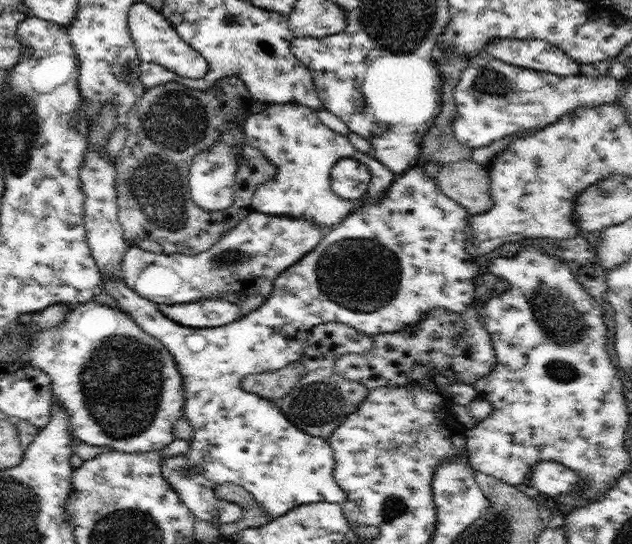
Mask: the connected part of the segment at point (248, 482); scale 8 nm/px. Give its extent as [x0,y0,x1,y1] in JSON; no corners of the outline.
[103,162,481,527]

